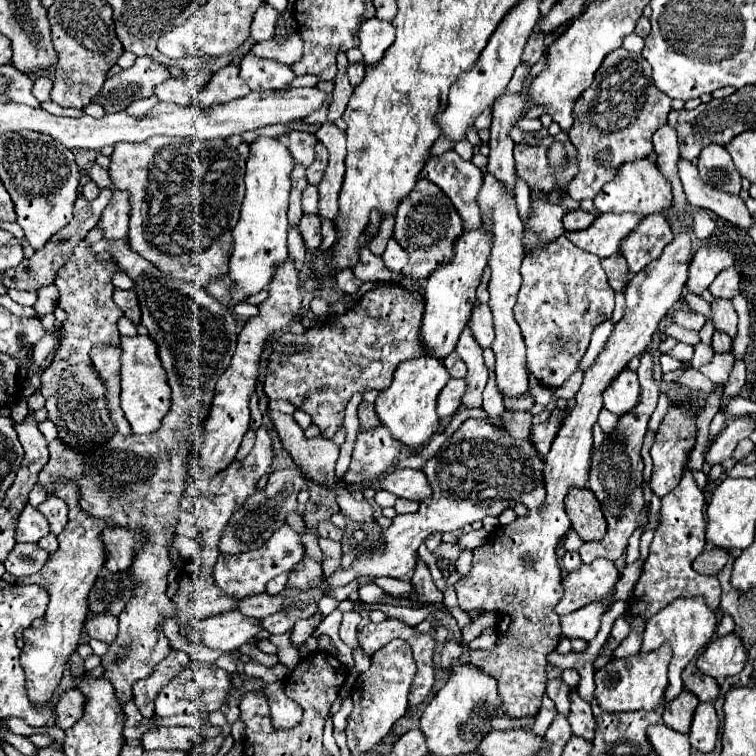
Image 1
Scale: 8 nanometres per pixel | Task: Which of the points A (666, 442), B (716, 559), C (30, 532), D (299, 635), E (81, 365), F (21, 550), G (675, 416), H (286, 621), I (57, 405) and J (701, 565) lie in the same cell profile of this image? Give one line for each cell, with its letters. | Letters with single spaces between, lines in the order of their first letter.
A G
B J
C
D
E I
F
H

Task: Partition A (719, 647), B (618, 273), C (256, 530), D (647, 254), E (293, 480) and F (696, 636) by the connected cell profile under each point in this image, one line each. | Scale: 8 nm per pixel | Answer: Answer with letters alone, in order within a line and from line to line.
A
B
C E
D
F

